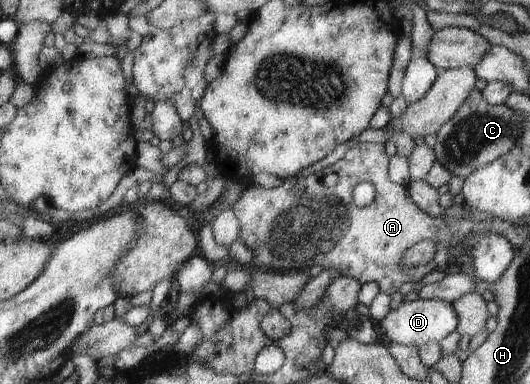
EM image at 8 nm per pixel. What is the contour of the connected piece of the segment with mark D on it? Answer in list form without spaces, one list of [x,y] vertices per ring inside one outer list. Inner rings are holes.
[[[438,299],[405,302],[399,309],[392,310],[386,320],[380,322],[381,330],[393,344],[422,346],[429,342],[440,342],[453,333],[458,326],[457,313],[450,302]]]

